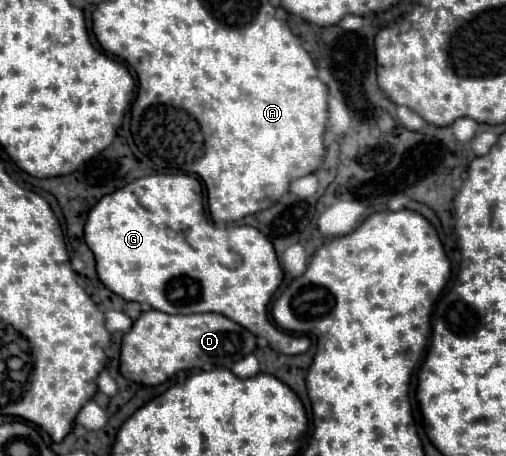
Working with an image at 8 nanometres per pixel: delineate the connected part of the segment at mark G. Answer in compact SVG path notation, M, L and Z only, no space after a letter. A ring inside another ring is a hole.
M181 172L156 173L141 177L115 193L109 193L97 201L89 211L85 223L85 243L95 255L97 277L115 295L147 303L163 313L219 313L239 323L255 337L269 341L269 347L283 355L305 353L311 345L305 335L291 335L271 325L267 317L267 305L281 285L283 271L279 267L273 245L255 227L230 225L218 229L203 208L201 183L190 174Z

